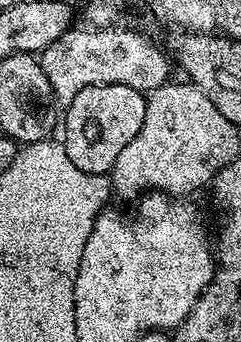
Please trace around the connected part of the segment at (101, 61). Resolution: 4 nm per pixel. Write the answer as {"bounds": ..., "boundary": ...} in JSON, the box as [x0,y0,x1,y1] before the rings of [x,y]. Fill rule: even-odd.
{"bounds":[38,26,170,105],"boundary":[[[120,26],[84,28],[67,30],[41,51],[38,58],[48,78],[51,93],[56,100],[58,98],[62,102],[61,105],[69,105],[77,92],[85,87],[100,84],[126,84],[143,92],[166,84],[170,76],[169,57],[165,57],[148,39]]]}

